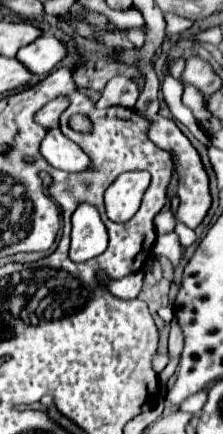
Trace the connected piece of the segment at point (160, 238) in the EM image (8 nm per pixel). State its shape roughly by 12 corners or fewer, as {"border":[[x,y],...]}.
{"border":[[175,232],[158,235],[153,246],[156,256],[167,257],[177,268],[182,253]]}

